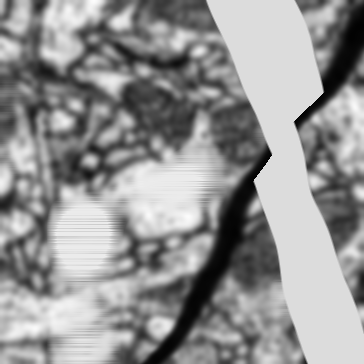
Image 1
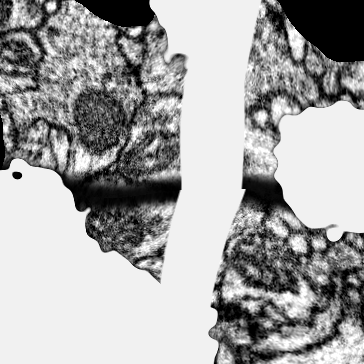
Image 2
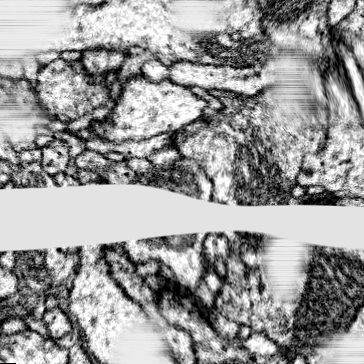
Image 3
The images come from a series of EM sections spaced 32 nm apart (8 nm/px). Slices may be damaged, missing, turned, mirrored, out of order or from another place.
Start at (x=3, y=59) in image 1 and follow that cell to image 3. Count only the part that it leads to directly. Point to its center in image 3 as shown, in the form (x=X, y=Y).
(x=58, y=325)

